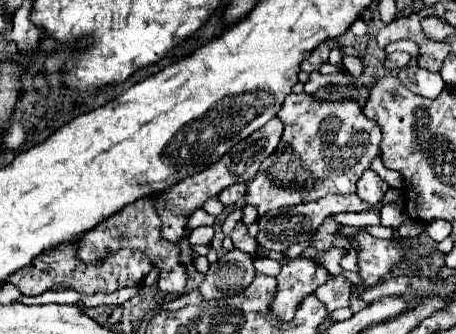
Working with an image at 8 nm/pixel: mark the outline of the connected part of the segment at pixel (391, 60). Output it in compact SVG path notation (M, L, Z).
M396 51L396 53L386 55L386 59L384 59L384 67L386 67L388 71L404 69L406 65L410 65L410 55L408 55L408 53L400 53L400 51Z

